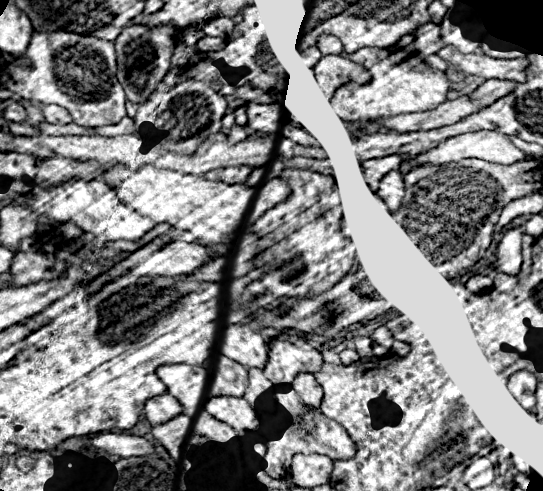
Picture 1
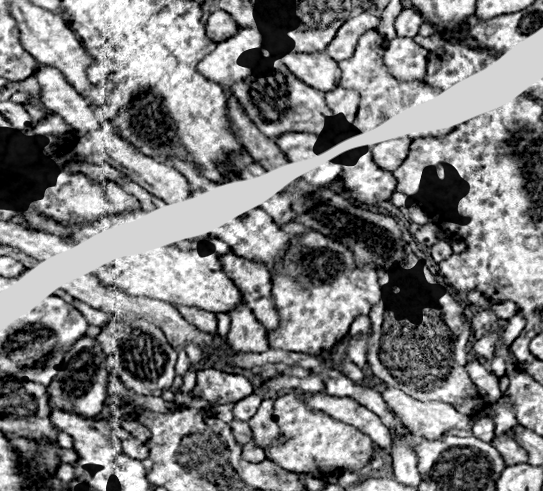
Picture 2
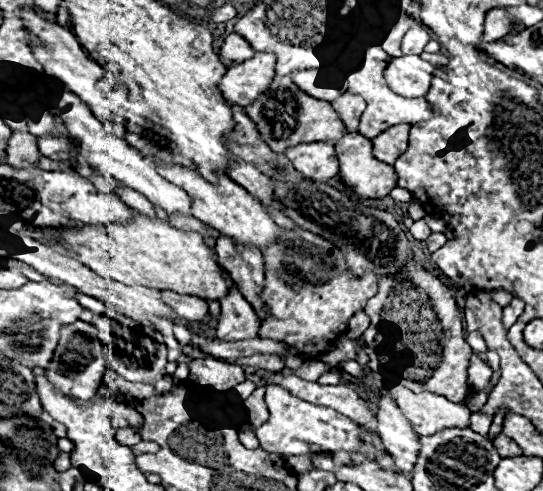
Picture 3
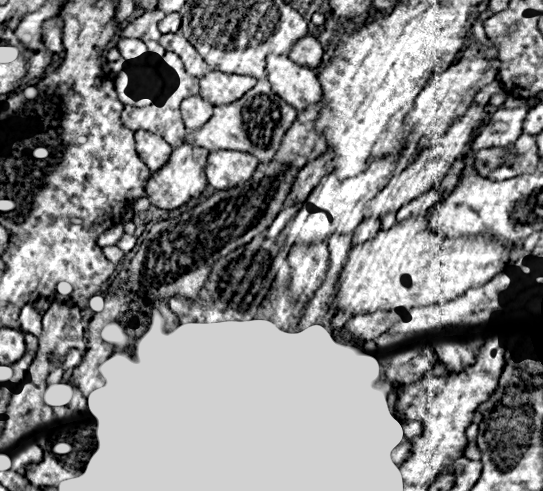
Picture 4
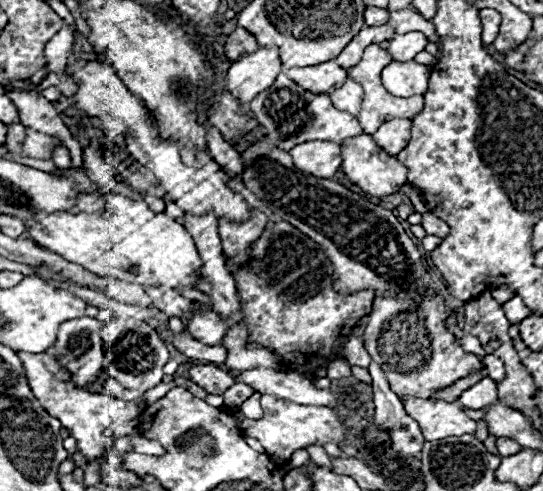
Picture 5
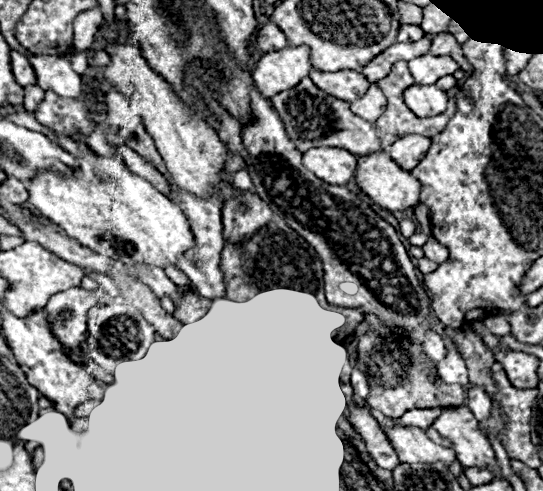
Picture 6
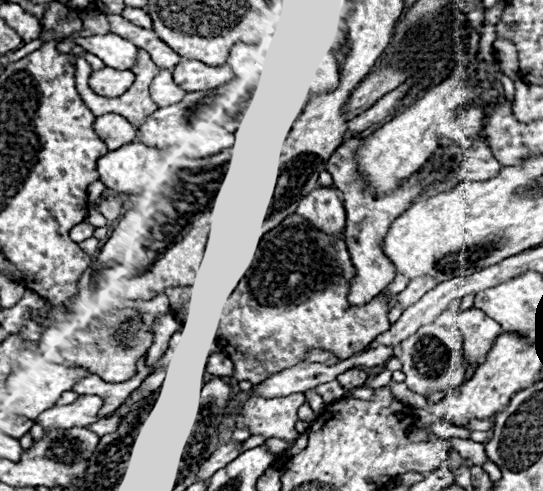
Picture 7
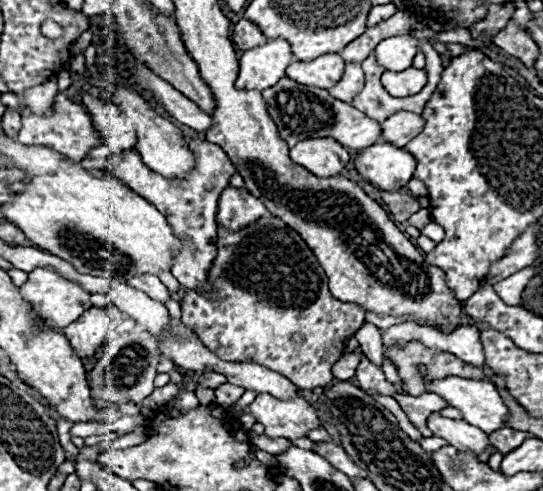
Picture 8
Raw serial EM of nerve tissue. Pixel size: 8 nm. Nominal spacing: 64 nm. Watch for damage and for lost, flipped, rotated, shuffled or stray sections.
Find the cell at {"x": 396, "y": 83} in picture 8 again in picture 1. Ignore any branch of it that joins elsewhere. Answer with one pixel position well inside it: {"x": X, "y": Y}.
{"x": 306, "y": 470}

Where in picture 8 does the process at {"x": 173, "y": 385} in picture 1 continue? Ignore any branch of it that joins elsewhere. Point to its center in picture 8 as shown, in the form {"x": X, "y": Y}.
{"x": 260, "y": 67}

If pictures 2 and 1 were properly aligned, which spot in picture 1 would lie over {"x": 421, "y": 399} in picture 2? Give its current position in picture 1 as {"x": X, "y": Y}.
{"x": 477, "y": 159}

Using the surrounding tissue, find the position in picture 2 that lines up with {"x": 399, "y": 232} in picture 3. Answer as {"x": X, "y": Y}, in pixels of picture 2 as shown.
{"x": 401, "y": 237}

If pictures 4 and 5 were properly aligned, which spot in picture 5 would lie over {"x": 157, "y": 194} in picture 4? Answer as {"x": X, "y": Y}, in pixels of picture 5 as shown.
{"x": 388, "y": 183}

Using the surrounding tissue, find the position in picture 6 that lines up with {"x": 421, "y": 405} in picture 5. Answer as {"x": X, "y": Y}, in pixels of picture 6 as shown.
{"x": 397, "y": 424}

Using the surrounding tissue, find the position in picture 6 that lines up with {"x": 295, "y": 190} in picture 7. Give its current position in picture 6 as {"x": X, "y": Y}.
{"x": 274, "y": 193}

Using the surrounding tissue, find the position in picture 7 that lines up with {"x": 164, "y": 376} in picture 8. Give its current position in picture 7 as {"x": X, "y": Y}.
{"x": 398, "y": 373}

